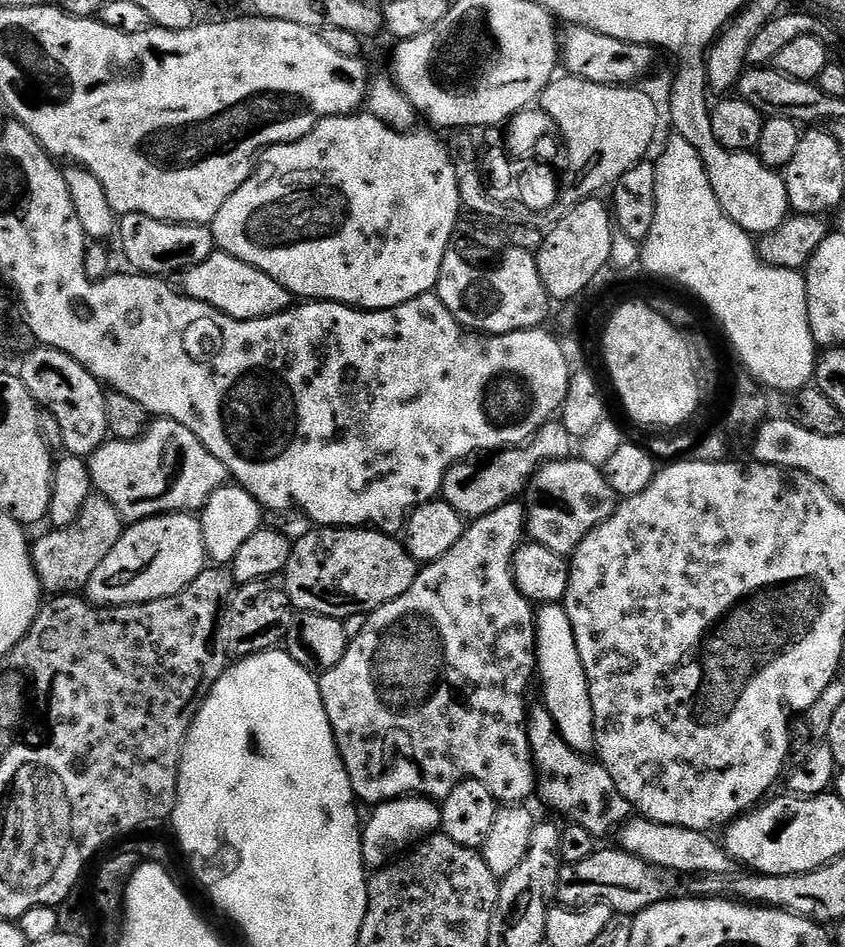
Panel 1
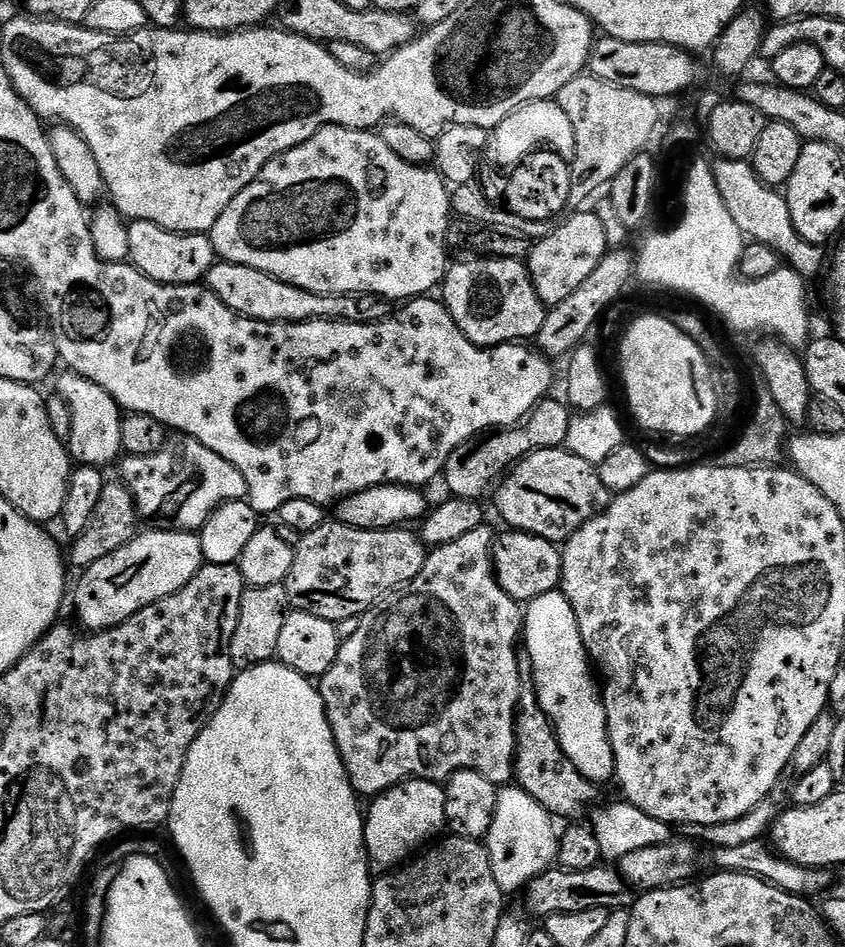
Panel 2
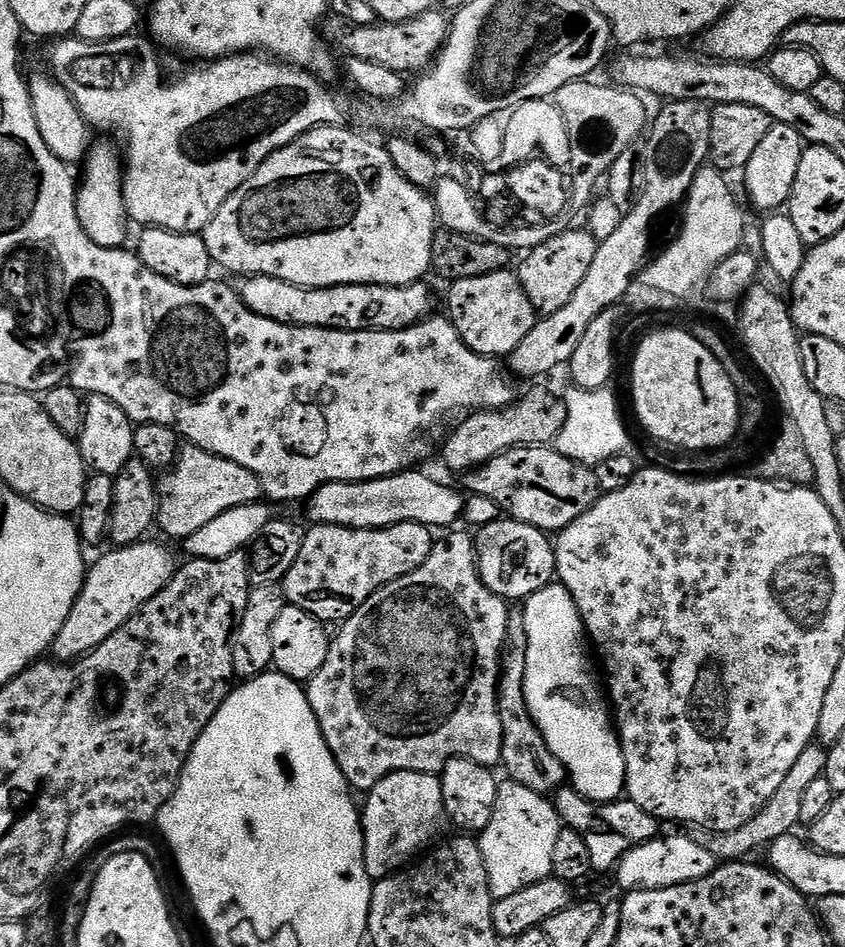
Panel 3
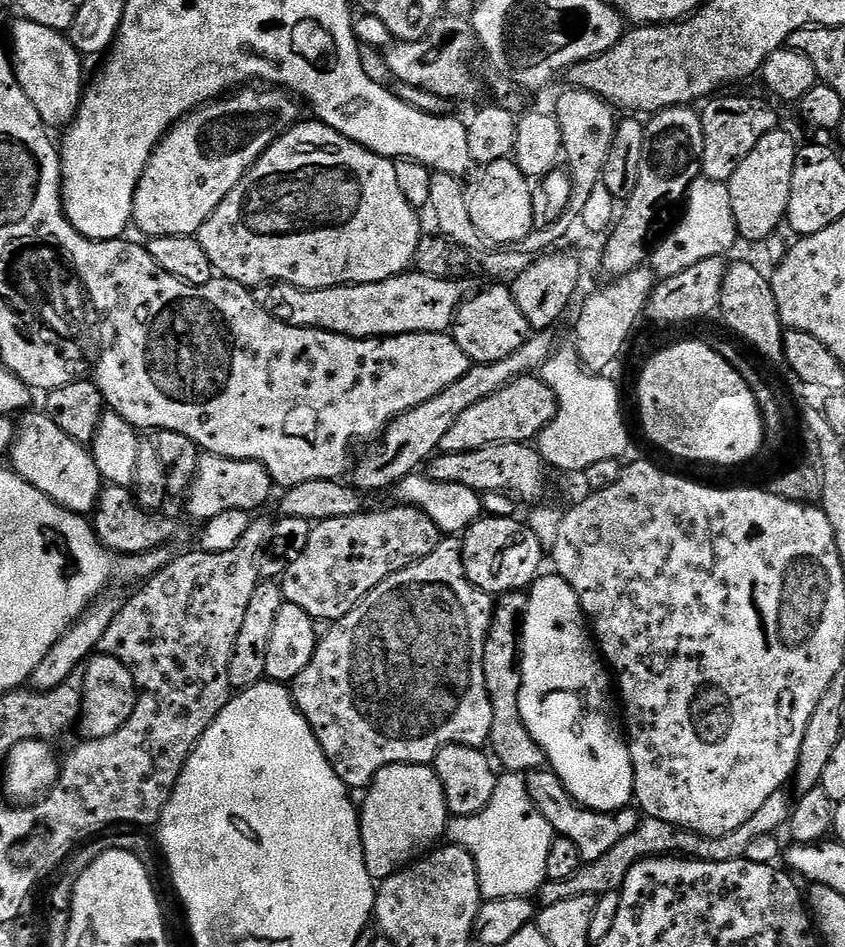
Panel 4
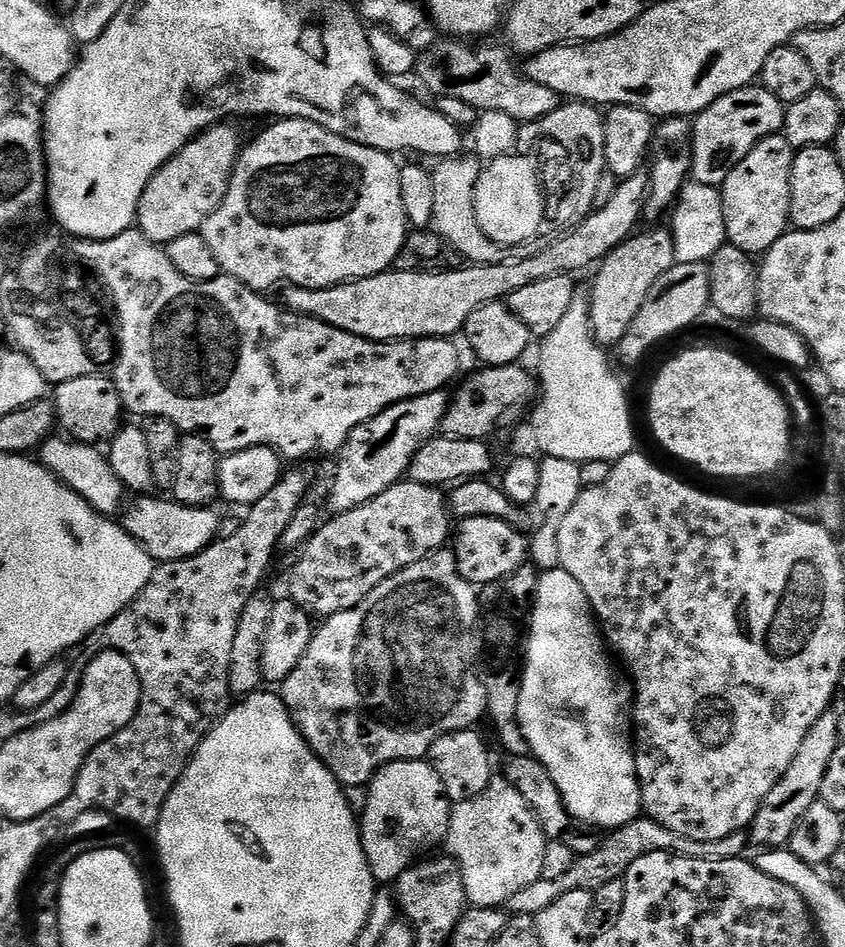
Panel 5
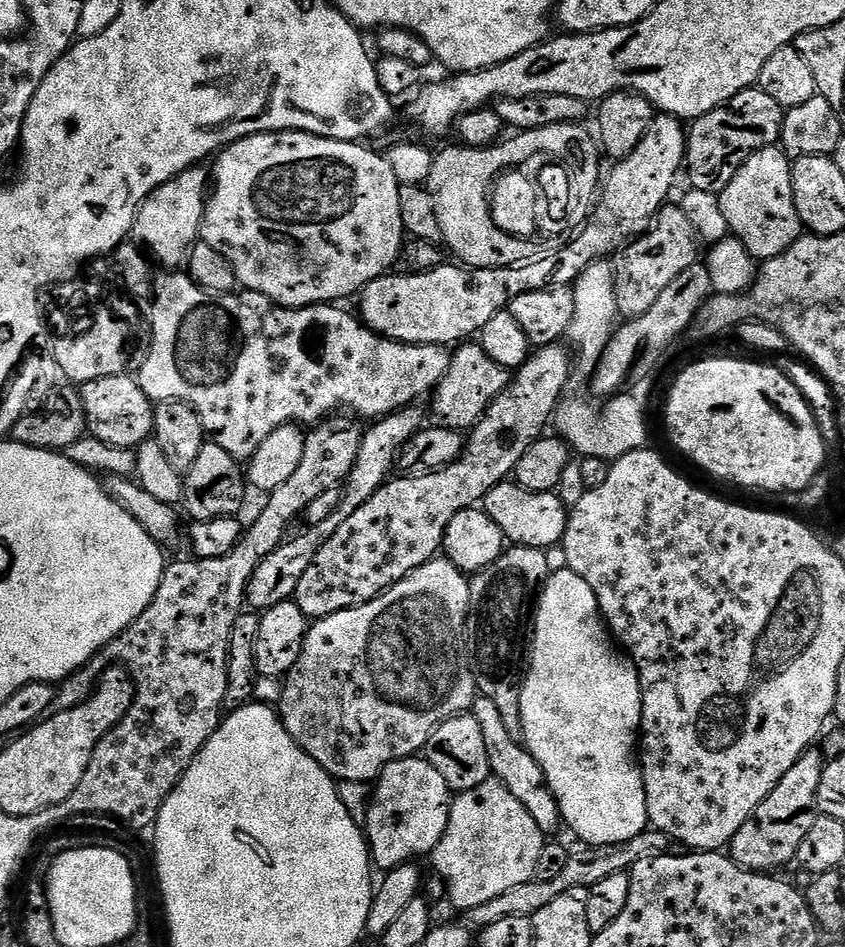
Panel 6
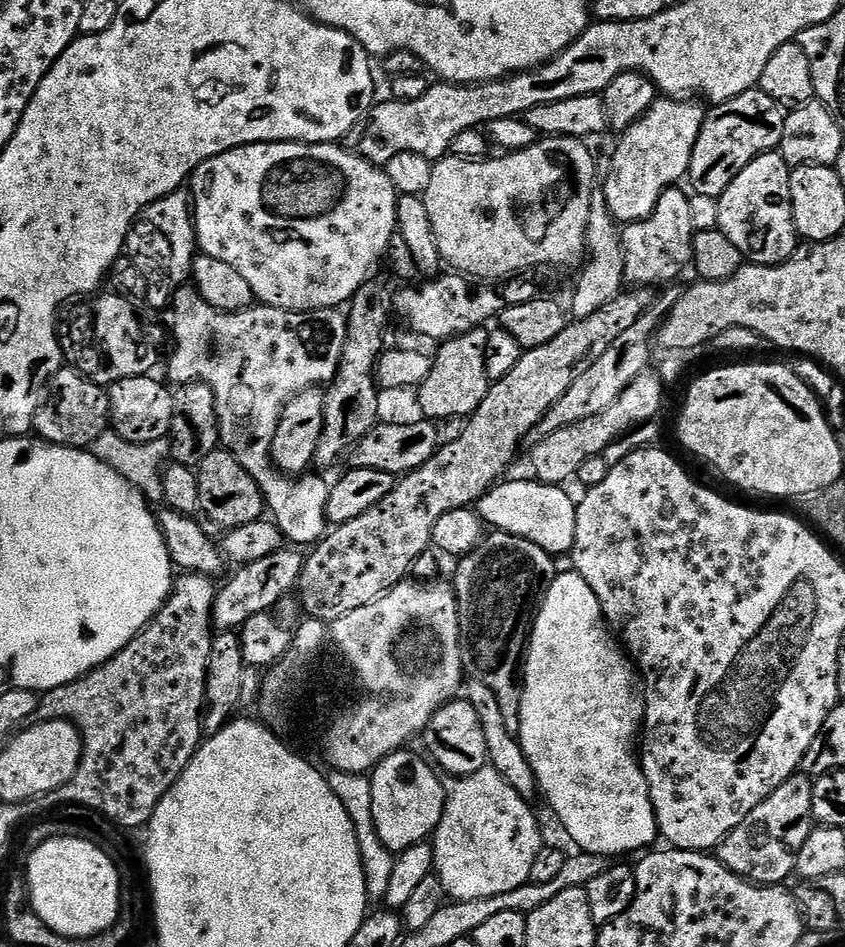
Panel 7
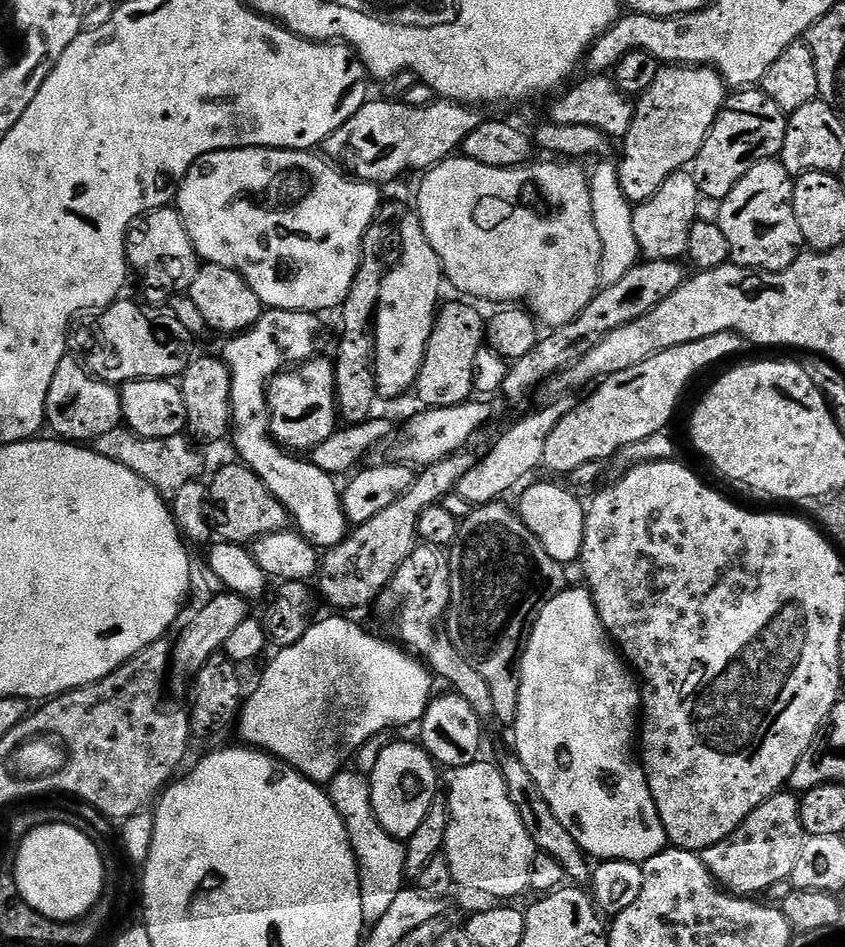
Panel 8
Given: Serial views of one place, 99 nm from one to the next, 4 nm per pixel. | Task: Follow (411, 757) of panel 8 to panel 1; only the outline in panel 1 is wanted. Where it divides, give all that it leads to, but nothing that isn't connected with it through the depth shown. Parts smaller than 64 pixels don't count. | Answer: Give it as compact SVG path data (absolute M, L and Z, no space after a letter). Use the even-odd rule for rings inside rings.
M403 796L401 800L388 800L385 804L375 805L371 812L372 817L369 820L367 817L360 838L364 867L368 870L385 867L393 858L440 832L440 804L427 796Z

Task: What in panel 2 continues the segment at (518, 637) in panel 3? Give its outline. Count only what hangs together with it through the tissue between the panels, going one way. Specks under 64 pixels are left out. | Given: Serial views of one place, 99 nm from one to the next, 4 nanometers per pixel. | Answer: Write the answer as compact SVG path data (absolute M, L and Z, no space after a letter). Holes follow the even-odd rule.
M526 650L517 651L518 670L520 671L520 693L516 702L516 774L515 783L534 802L542 802L542 806L552 815L564 822L576 822L581 819L584 811L589 811L588 804L595 805L597 785L592 784L566 758L562 746L556 737L554 726L550 718L542 710L542 706L536 697L536 685L533 680L532 659ZM588 808L588 809L587 809ZM561 816L561 817L560 817Z

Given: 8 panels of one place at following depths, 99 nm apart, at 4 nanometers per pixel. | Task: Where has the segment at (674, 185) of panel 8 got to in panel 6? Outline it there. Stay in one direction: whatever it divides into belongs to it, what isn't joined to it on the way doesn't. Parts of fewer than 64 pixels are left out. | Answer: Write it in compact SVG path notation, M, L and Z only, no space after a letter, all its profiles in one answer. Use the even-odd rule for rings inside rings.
M675 202L665 204L659 214L656 215L655 220L652 221L651 228L643 232L641 236L636 237L627 246L621 248L615 257L614 271L612 273L612 298L615 311L619 315L621 312L625 321L646 314L646 310L650 310L650 306L654 306L654 302L658 302L658 294L662 294L662 290L674 278L678 278L678 274L682 274L682 270L686 270L690 265L697 263L696 244L698 245L696 231L688 215L684 213L683 207L679 203L675 204Z

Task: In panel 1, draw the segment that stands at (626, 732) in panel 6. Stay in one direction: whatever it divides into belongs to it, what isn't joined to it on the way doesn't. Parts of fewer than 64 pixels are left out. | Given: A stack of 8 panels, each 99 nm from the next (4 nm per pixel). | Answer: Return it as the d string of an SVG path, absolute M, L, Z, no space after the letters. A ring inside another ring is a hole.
M546 604L536 612L536 663L538 684L544 687L542 703L550 710L560 737L576 752L595 753L594 710L590 706L586 670L582 658L578 658L574 626L570 626L570 618L560 604Z

